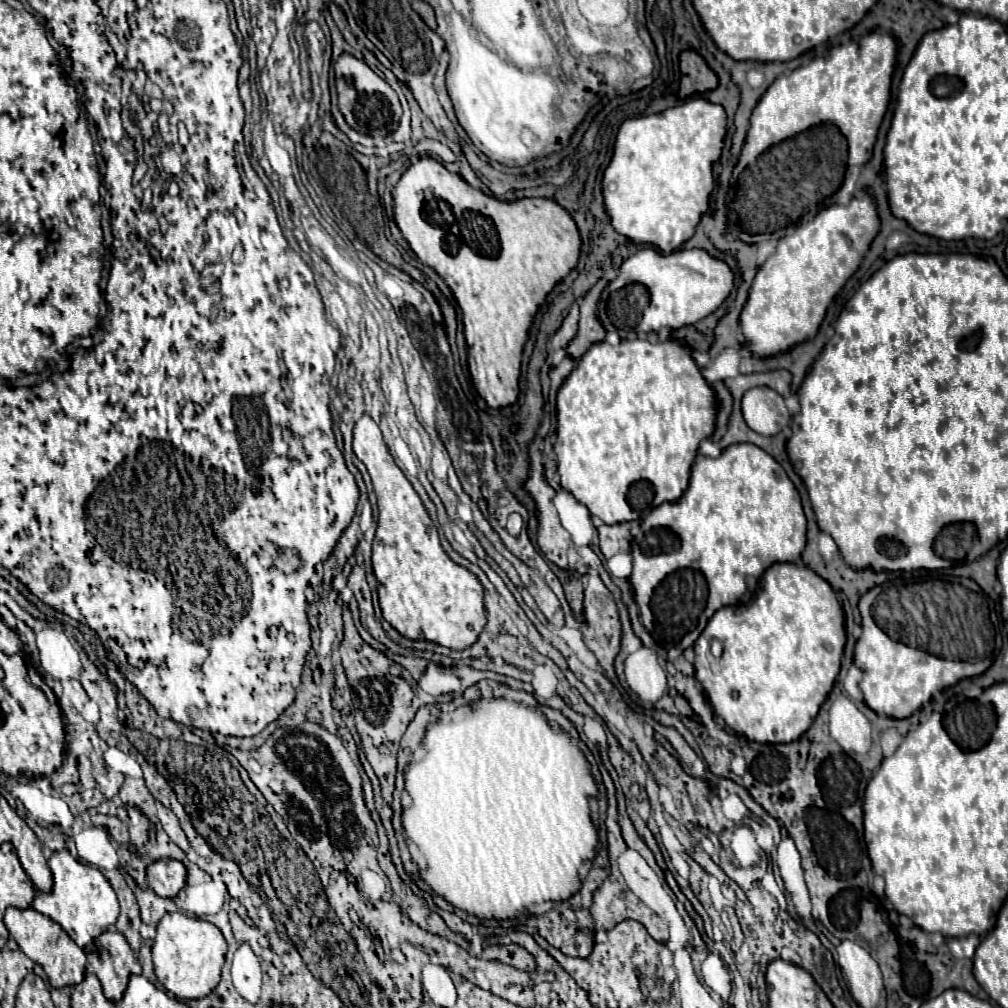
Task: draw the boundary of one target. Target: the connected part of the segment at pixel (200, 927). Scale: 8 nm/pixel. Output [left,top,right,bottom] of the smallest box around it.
[152,913,226,999]

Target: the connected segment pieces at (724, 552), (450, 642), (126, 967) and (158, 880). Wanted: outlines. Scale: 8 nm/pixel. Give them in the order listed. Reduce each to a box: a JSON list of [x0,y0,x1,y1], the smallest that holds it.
[[628,443,806,653],[354,415,486,651],[88,929,142,1003],[146,859,186,897]]

